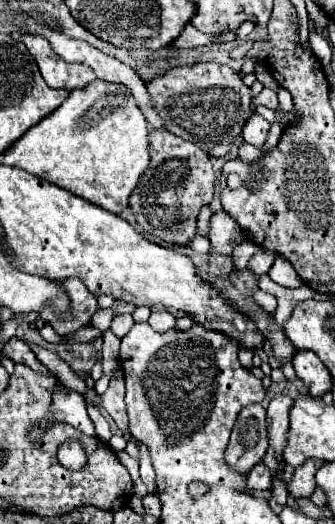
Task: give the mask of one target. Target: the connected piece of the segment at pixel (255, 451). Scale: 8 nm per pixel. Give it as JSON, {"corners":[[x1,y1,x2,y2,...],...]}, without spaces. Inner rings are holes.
{"corners":[[251,403,243,407,231,431,231,441,227,445,227,463,237,471,249,471,267,453,267,421,261,403]]}

